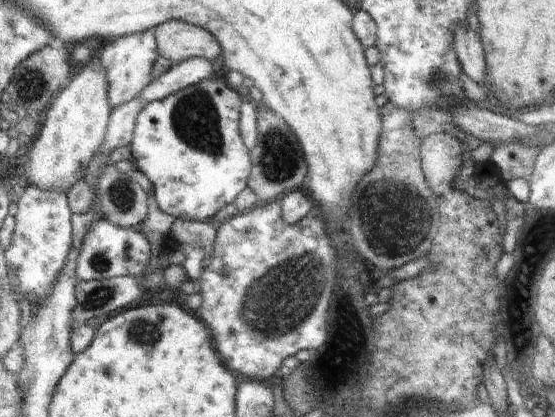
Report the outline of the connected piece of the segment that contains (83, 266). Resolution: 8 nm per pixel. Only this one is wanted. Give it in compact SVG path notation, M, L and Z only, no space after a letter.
M101 218L88 230L77 258L76 276L79 281L106 280L115 276L144 276L151 248L138 230L120 228Z

